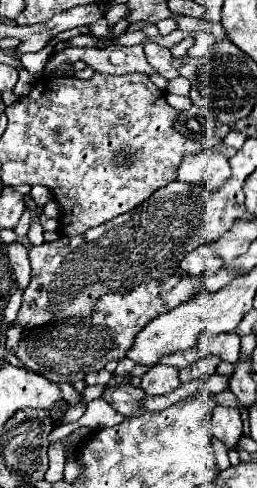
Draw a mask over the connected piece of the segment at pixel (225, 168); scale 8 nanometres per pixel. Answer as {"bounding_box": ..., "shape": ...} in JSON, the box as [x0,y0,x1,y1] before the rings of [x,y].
{"bounding_box":[177,150,231,188],"shape":[[[201,150],[187,154],[177,170],[177,180],[191,184],[205,184],[209,188],[219,188],[231,174],[231,166],[221,152]]]}

